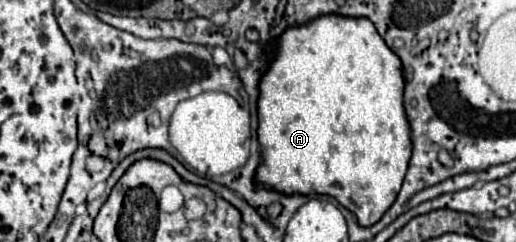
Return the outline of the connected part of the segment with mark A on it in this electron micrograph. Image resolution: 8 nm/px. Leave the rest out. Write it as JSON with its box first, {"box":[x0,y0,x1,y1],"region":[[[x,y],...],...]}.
{"box":[256,16,412,226],"region":[[[320,16],[308,24],[288,28],[276,44],[276,58],[270,62],[270,70],[264,74],[260,82],[260,98],[258,98],[258,140],[262,146],[262,164],[256,172],[256,180],[268,188],[286,192],[286,194],[328,194],[336,198],[344,208],[356,214],[360,226],[376,224],[384,212],[394,204],[398,190],[402,186],[404,174],[408,170],[408,162],[412,156],[412,142],[410,142],[410,126],[406,120],[404,104],[404,76],[400,58],[386,46],[386,42],[376,32],[374,24],[368,18],[344,18],[344,16]]]}

